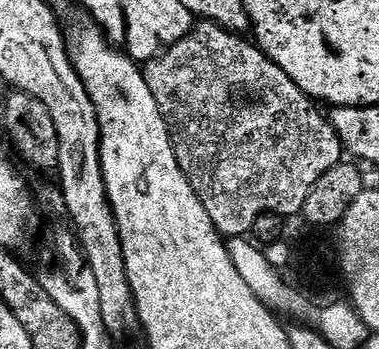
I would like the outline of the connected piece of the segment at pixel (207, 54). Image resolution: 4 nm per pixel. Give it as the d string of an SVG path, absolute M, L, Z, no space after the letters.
M200 20L177 44L146 62L143 69L145 83L149 83L149 91L153 91L153 99L157 99L157 107L171 132L177 163L197 199L209 211L215 229L227 239L250 234L255 217L262 213L277 213L284 219L294 213L302 214L305 199L309 199L317 179L345 157L330 120L315 110L318 108L311 98L263 54L258 44L247 39L211 21Z

